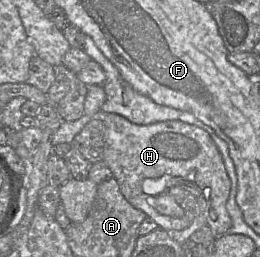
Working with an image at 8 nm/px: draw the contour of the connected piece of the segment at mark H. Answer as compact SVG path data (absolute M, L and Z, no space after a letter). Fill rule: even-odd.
M101 111L98 116L93 118L100 118L104 125L103 162L112 171L122 195L134 208L144 212L158 225L158 228L165 231L179 231L187 228L192 223L188 213L185 213L182 218L172 218L161 215L153 207L156 196L166 193L175 184L179 184L181 185L179 188L190 190L197 198L200 197L200 213L204 214L207 224L217 236L230 233L232 219L227 211L226 204L230 195L231 181L220 151L206 131L181 121L137 125L118 114L101 113Z

